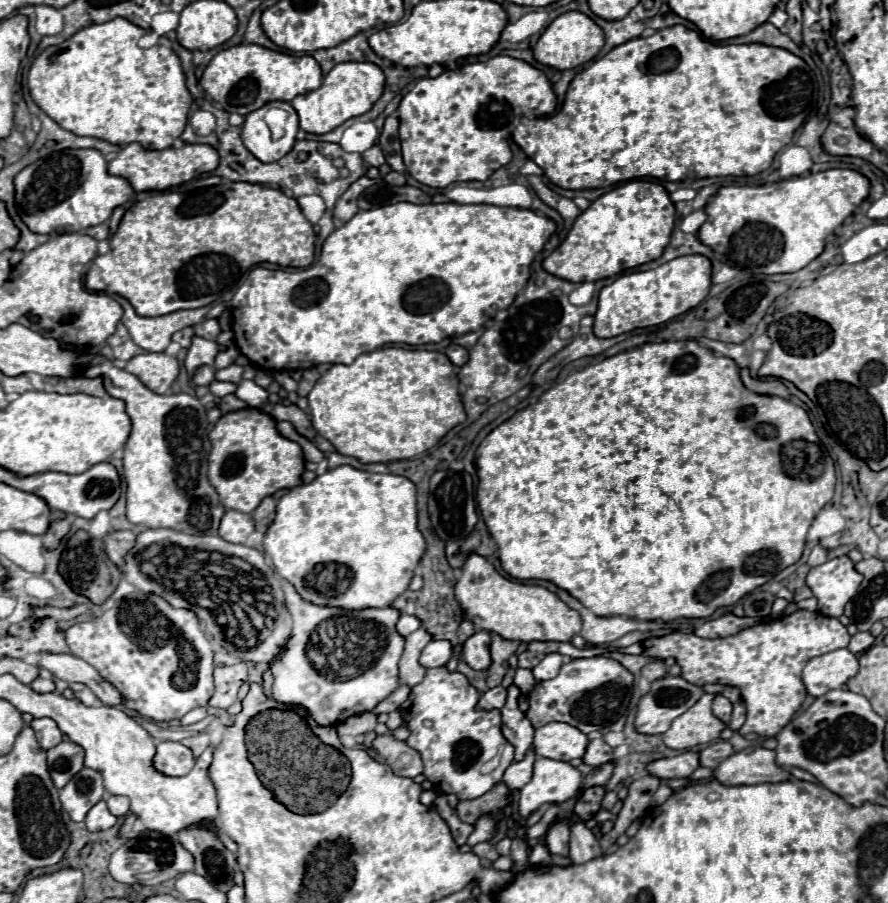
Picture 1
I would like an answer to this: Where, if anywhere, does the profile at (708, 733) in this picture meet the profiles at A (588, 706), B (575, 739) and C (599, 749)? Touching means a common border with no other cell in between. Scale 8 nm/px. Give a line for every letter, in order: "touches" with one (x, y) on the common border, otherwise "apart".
A: apart
B: apart
C: apart

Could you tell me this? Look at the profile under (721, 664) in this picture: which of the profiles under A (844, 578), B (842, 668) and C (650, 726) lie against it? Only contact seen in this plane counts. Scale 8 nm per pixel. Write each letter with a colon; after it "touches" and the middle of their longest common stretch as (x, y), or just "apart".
A: touches (827, 615)
B: touches (812, 658)
C: touches (690, 682)

